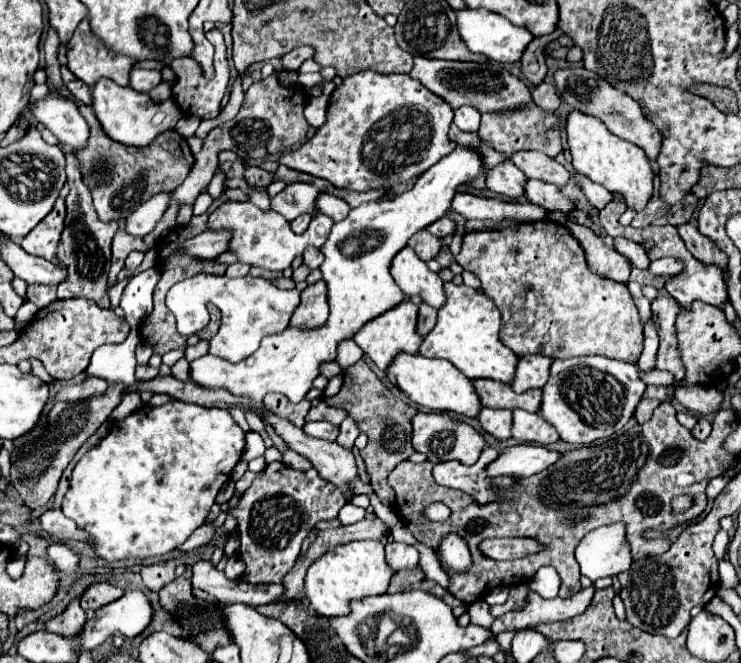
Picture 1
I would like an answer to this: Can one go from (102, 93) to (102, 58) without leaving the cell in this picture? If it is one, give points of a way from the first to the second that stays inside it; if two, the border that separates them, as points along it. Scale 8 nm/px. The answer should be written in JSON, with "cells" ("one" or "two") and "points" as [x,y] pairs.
{"cells":"two","points":[[90,88],[94,85],[94,82],[97,82],[99,79],[102,79],[103,77],[115,81],[117,85],[128,86]]}

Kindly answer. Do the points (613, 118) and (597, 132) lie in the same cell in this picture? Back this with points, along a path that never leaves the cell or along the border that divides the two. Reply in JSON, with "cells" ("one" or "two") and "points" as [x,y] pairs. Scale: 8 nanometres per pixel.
{"cells":"two","points":[[573,109],[597,117],[607,126],[607,129],[611,130],[611,133],[641,147],[650,160]]}

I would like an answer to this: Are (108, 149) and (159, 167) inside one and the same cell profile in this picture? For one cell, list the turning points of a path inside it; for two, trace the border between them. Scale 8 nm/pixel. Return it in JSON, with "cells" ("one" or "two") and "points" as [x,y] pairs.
{"cells":"one","points":[[133,164]]}

